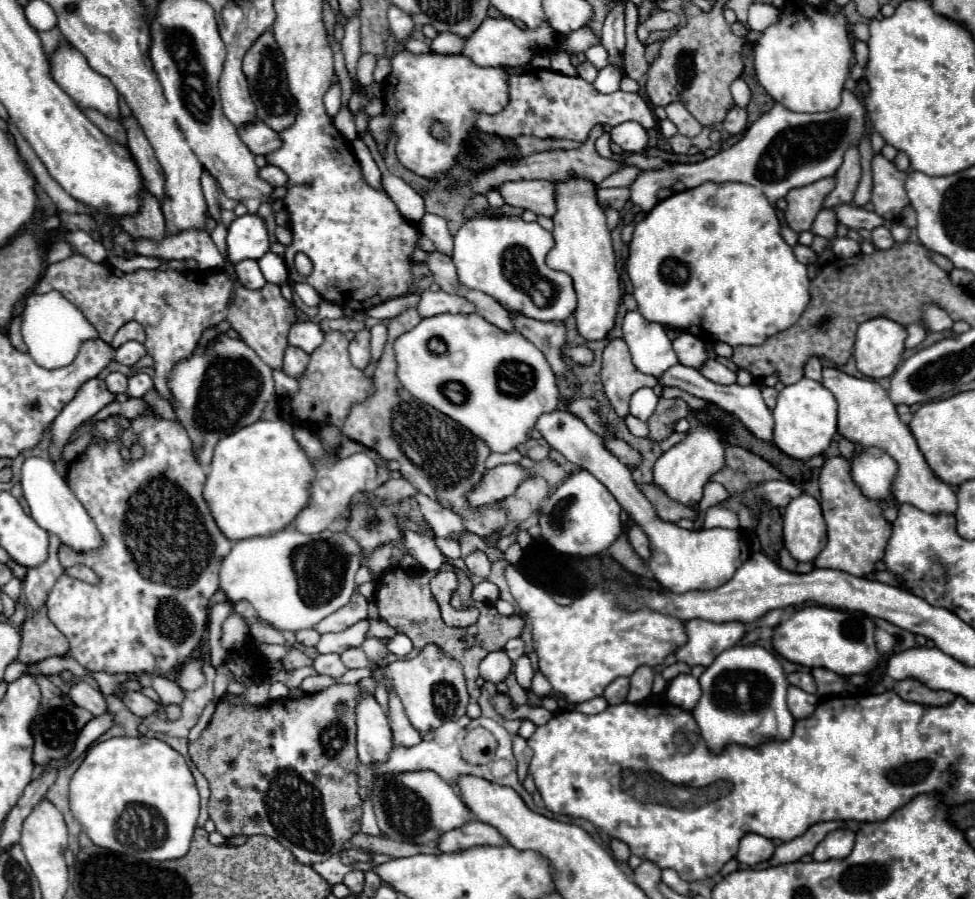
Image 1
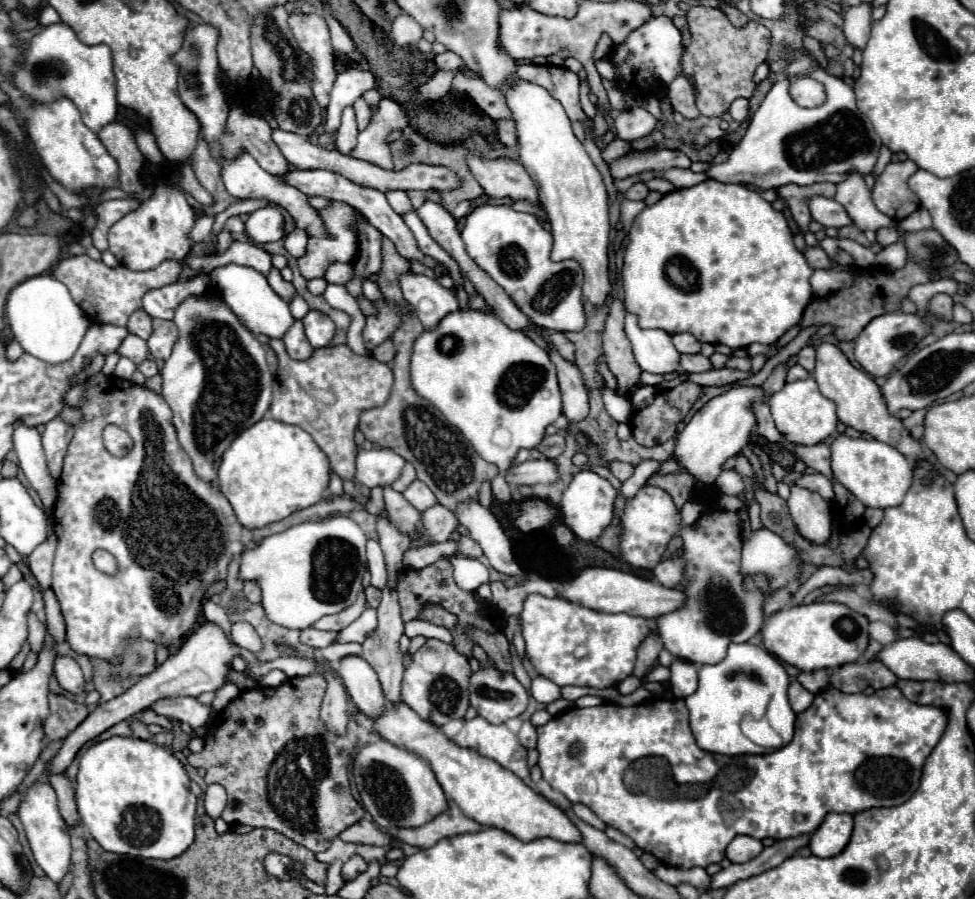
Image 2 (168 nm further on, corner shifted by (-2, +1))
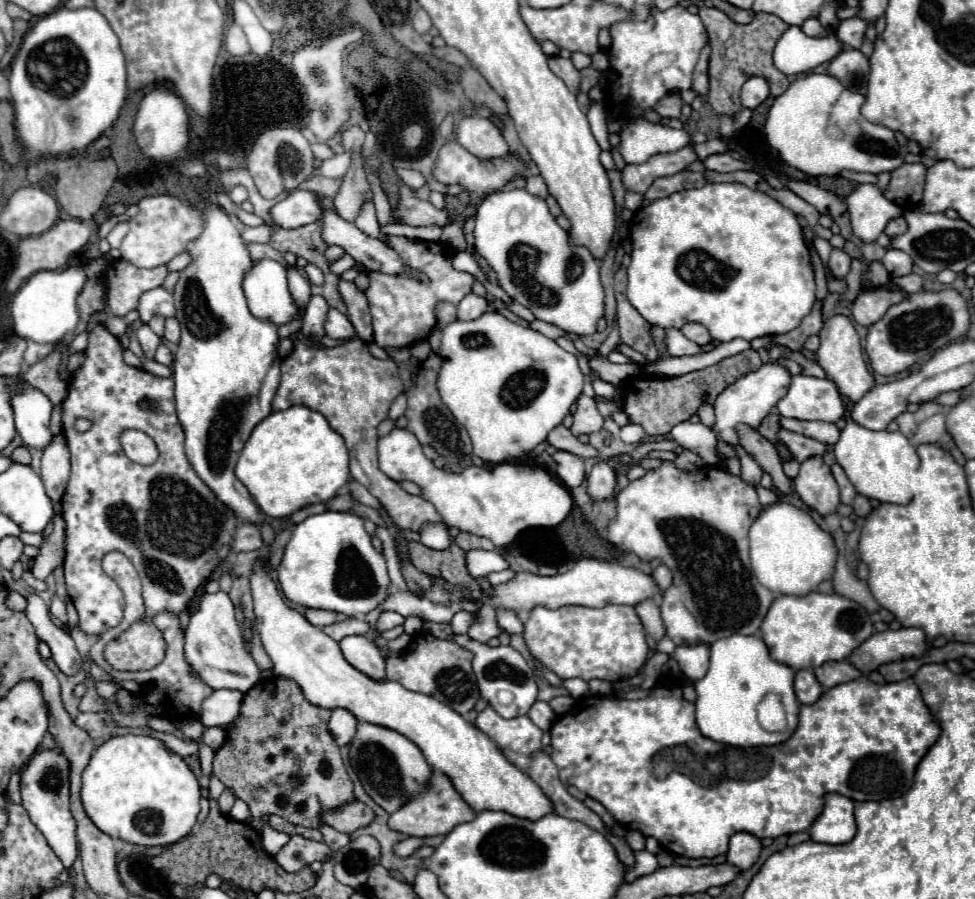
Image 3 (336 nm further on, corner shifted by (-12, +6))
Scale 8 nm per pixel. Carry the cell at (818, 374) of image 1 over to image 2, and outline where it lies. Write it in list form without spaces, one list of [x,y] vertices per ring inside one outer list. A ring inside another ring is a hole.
[[[805,346],[797,354],[797,364],[801,364],[807,372],[813,372],[813,368],[815,368],[815,348],[813,346]]]

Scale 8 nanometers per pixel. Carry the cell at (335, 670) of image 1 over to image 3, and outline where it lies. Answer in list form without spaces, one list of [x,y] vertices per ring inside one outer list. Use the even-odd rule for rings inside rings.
[[[335,707],[331,709],[331,719],[329,719],[329,731],[335,737],[335,741],[339,745],[347,745],[351,743],[351,739],[355,737],[359,721],[355,719],[355,715],[351,715],[347,709]]]

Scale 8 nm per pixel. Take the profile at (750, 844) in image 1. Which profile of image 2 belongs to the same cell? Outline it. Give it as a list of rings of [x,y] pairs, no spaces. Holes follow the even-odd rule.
[[[737,836],[737,838],[733,838],[733,840],[729,842],[725,856],[727,856],[731,862],[735,862],[735,864],[743,864],[743,862],[753,860],[761,850],[763,850],[761,840],[751,838],[751,836]]]

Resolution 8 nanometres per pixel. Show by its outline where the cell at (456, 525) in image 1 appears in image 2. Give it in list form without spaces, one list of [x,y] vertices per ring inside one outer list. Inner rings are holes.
[[[413,480],[409,484],[409,488],[403,492],[403,496],[417,510],[425,510],[425,508],[429,508],[429,506],[433,506],[437,502],[435,496],[433,496],[433,492],[421,480]]]

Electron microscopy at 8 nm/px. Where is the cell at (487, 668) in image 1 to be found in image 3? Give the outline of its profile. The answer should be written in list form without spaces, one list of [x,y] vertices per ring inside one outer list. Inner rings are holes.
[[[489,599],[481,601],[481,617],[469,627],[467,635],[479,643],[487,643],[489,639],[499,635],[499,625],[495,621],[495,609]]]

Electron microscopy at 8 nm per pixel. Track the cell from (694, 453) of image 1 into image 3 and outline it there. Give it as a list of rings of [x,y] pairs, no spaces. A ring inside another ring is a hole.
[[[767,363],[761,365],[759,371],[753,371],[749,375],[745,375],[743,379],[735,381],[731,387],[727,387],[717,401],[713,403],[715,409],[715,423],[713,423],[713,431],[717,435],[719,441],[727,443],[727,445],[739,445],[739,435],[737,435],[737,427],[739,425],[749,425],[753,429],[759,427],[759,423],[771,413],[771,409],[777,405],[777,401],[787,393],[787,383],[791,383],[791,373],[775,363]]]

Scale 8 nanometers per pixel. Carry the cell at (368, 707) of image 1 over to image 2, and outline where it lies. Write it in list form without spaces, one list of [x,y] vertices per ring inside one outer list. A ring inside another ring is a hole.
[[[345,656],[337,662],[337,672],[357,710],[377,718],[385,708],[385,696],[375,670],[361,656]]]

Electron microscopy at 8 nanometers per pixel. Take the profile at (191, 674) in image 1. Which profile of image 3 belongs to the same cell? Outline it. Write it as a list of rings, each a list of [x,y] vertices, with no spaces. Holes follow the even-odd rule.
[[[219,591],[203,595],[199,609],[191,615],[189,627],[185,629],[185,661],[191,665],[193,675],[211,689],[237,689],[247,693],[261,679],[261,671],[243,641],[241,627],[227,593]]]

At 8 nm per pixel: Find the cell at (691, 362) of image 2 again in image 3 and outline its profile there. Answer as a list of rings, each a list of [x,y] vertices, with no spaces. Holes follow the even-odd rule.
[[[667,329],[667,353],[669,355],[701,355],[703,349],[691,343],[679,329]]]

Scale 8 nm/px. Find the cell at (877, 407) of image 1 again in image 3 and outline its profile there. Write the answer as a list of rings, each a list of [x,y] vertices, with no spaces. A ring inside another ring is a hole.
[[[843,315],[831,317],[823,325],[823,329],[819,331],[819,339],[821,339],[821,347],[817,351],[817,361],[825,369],[827,379],[831,379],[837,385],[839,393],[845,399],[857,403],[859,399],[863,399],[863,395],[867,391],[871,391],[875,387],[875,379],[873,379],[873,373],[869,371],[865,359],[863,359],[859,335],[857,335],[851,319],[849,317],[843,317]]]

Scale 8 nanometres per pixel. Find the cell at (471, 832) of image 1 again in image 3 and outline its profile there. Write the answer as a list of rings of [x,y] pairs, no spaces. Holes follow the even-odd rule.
[[[433,771],[429,789],[423,791],[423,795],[417,795],[415,799],[411,799],[411,803],[403,805],[395,815],[391,815],[389,827],[409,837],[435,837],[435,835],[447,835],[453,827],[473,819],[475,819],[475,811],[455,791],[449,777],[443,775],[441,771]]]

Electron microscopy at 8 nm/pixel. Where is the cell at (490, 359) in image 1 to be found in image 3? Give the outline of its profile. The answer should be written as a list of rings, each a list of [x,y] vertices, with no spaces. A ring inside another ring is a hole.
[[[487,311],[473,321],[457,319],[455,323],[449,323],[443,329],[437,355],[443,361],[437,373],[439,395],[455,419],[467,427],[475,455],[491,465],[525,459],[539,443],[547,439],[551,429],[561,425],[561,421],[569,415],[571,405],[583,391],[585,377],[571,353],[539,331],[513,323],[497,311]]]

